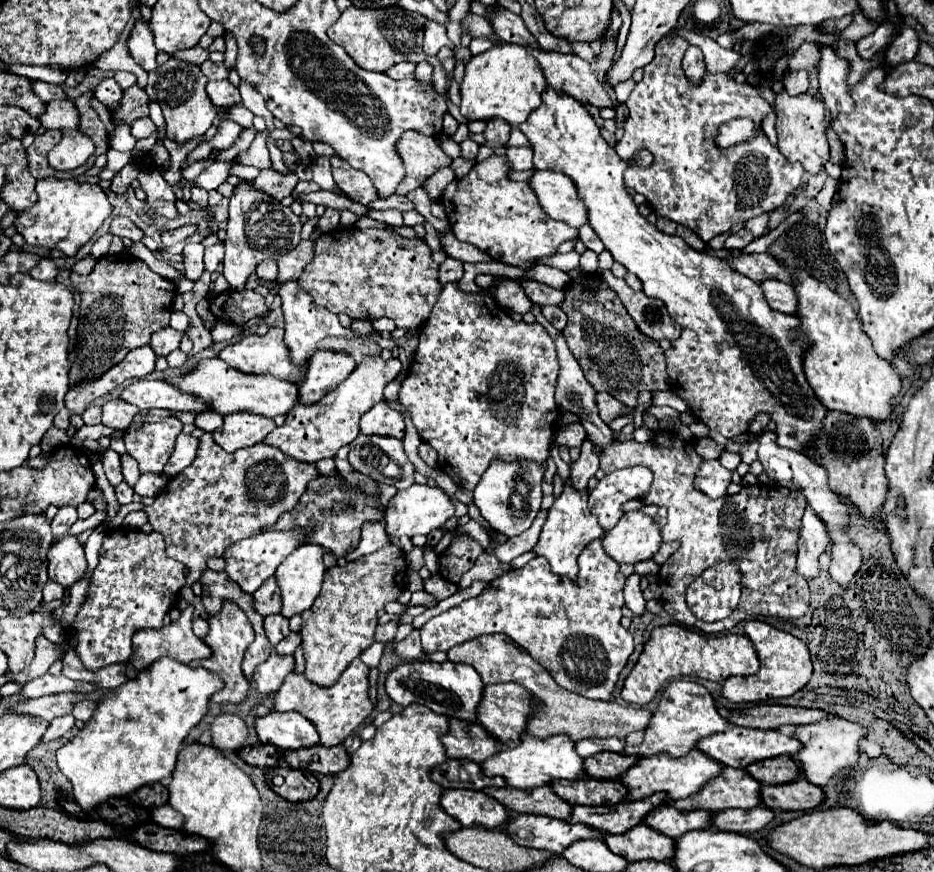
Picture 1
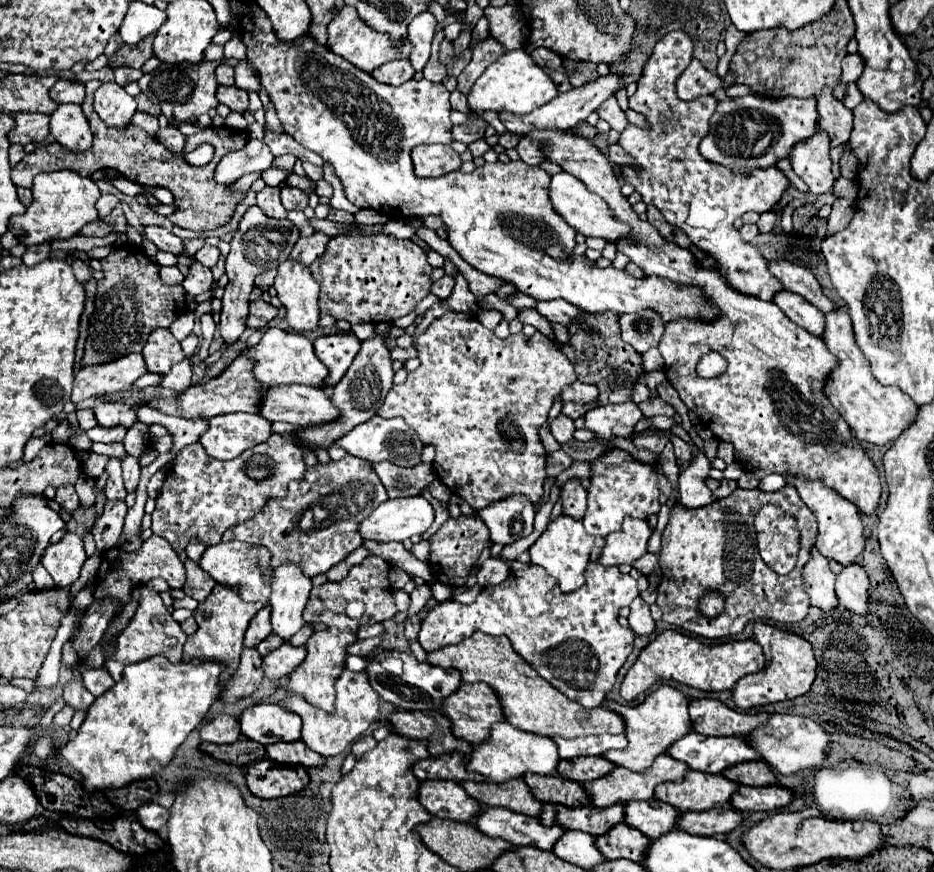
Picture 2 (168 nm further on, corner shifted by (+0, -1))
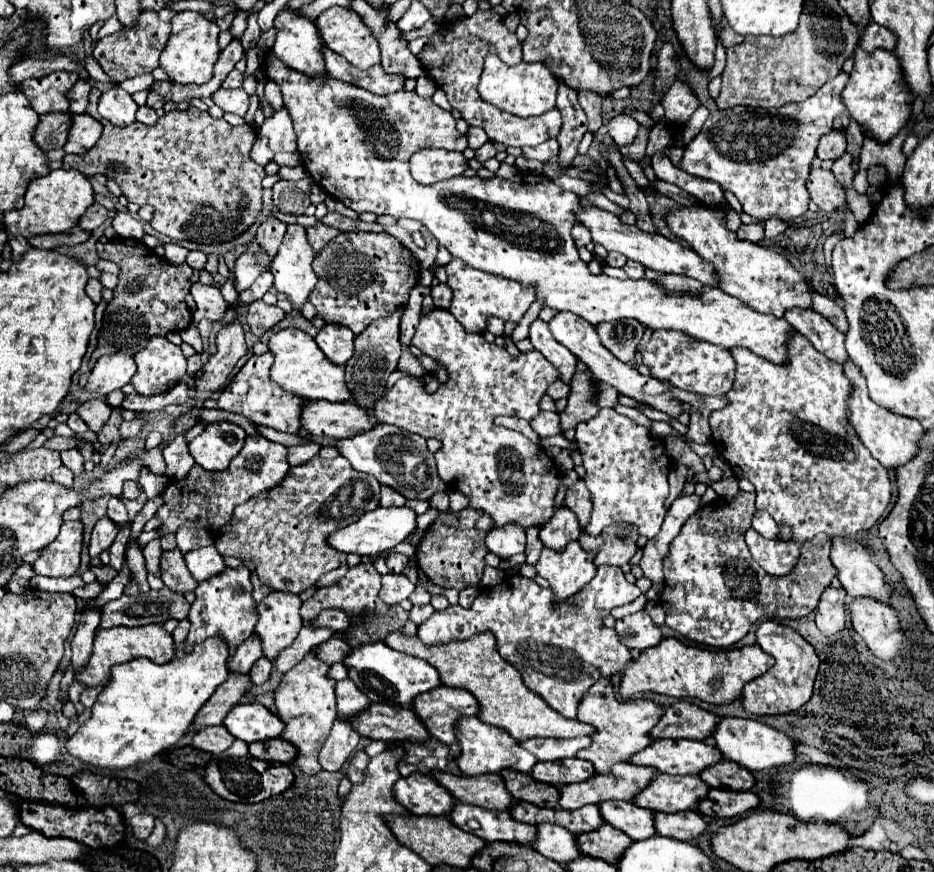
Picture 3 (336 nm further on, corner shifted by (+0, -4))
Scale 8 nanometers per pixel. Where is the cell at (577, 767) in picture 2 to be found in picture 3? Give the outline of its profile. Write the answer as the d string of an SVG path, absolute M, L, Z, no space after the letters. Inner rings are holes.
M563 760L563 762L537 762L531 776L539 782L547 782L553 786L563 786L571 782L583 782L591 778L595 768L587 760Z

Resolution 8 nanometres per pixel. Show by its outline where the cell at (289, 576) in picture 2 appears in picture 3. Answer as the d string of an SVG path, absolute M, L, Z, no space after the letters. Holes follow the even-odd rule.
M271 592L257 604L259 620L255 632L263 640L263 656L275 660L299 634L303 620L299 614L303 600L289 592Z

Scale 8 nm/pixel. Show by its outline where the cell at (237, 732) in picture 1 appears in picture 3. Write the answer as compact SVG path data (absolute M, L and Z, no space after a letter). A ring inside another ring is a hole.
M223 724L207 726L193 736L193 746L203 752L211 752L211 754L225 752L233 742L235 742L235 736L229 734L229 730Z

